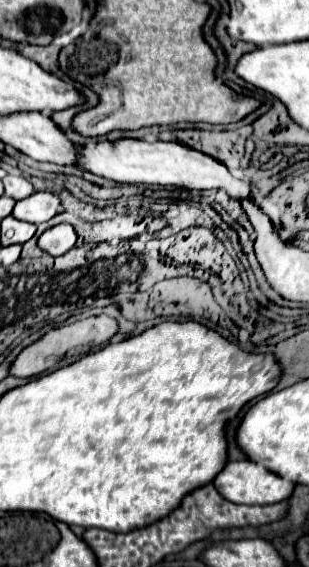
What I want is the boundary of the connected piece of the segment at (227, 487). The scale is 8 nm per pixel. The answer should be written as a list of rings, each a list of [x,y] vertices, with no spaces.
[[[251,461],[227,463],[213,479],[217,491],[233,503],[243,505],[271,505],[287,499],[293,483],[269,473],[265,467]]]

